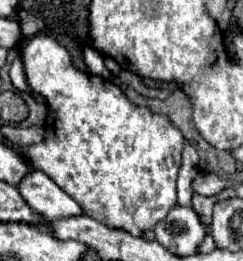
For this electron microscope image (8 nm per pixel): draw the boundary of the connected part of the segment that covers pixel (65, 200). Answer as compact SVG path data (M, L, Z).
M40 170L28 172L20 184L16 186L24 202L44 220L58 220L58 218L70 218L78 216L82 212L80 204L76 204L74 198L70 198L52 178L48 178Z

